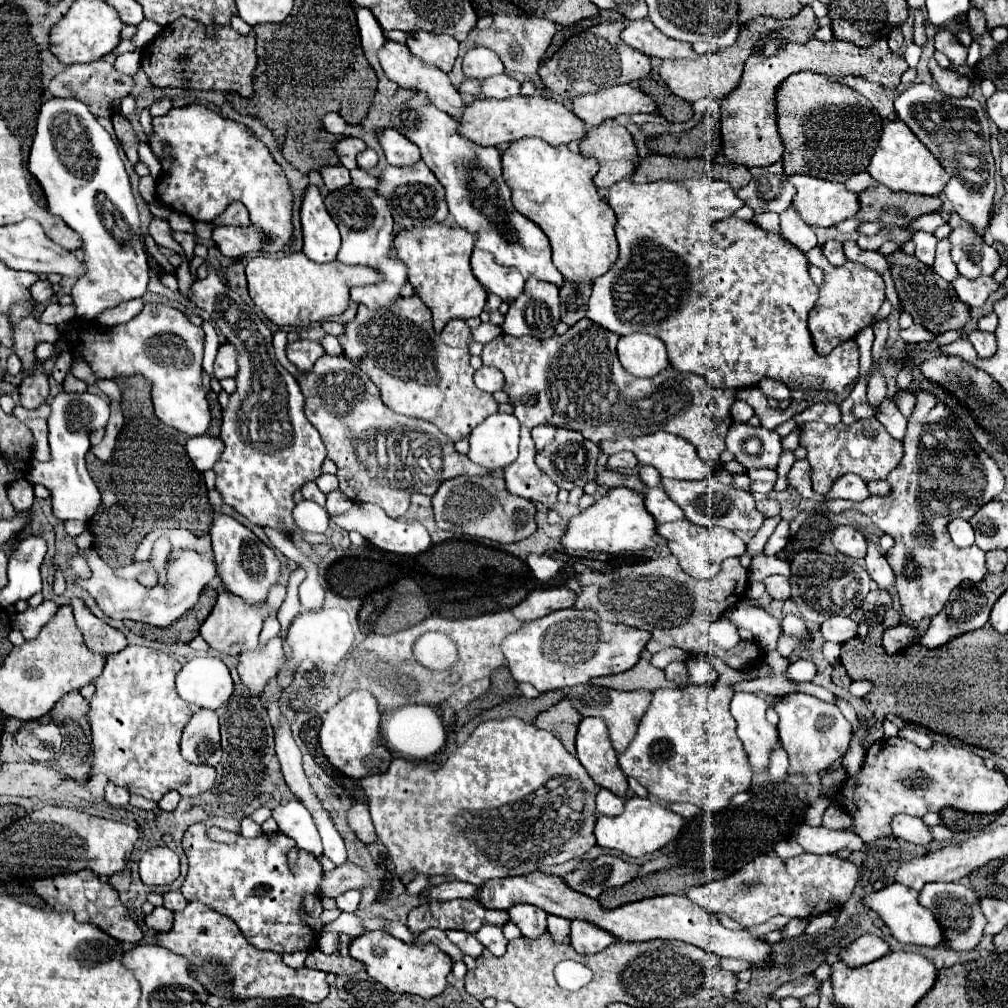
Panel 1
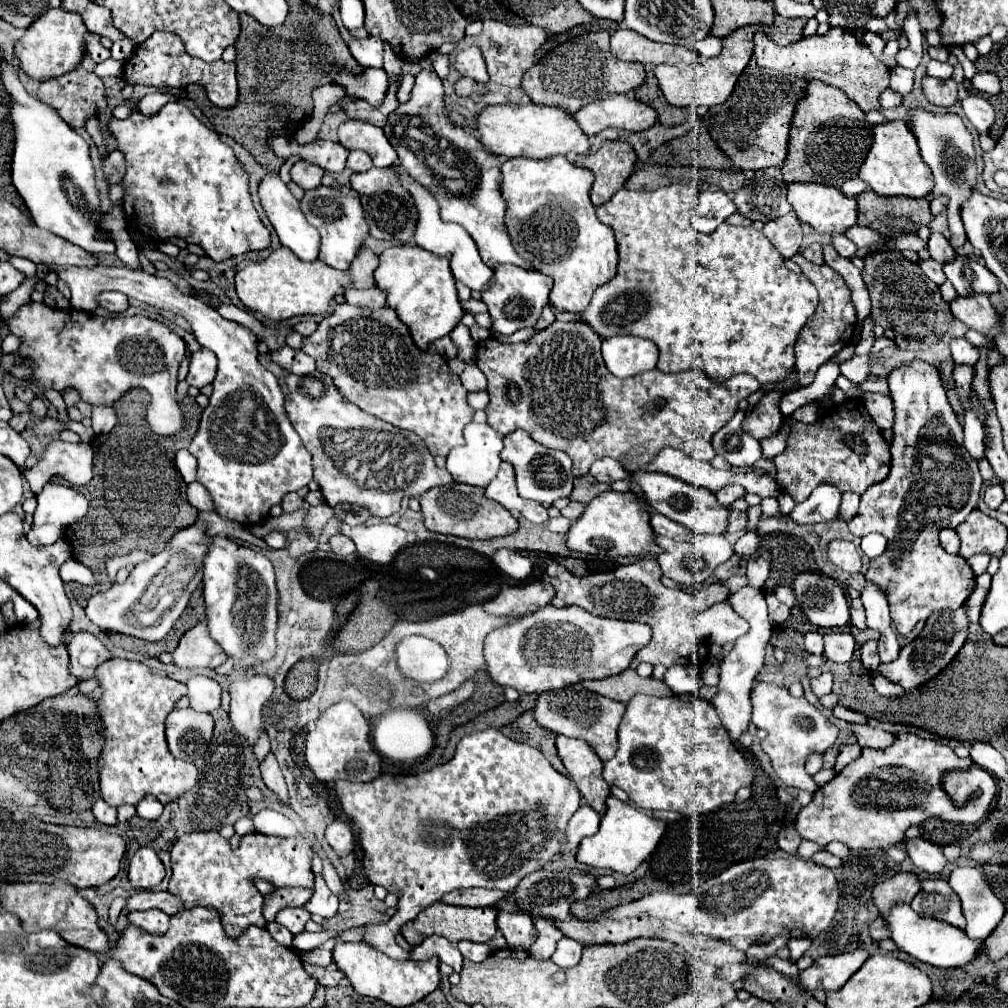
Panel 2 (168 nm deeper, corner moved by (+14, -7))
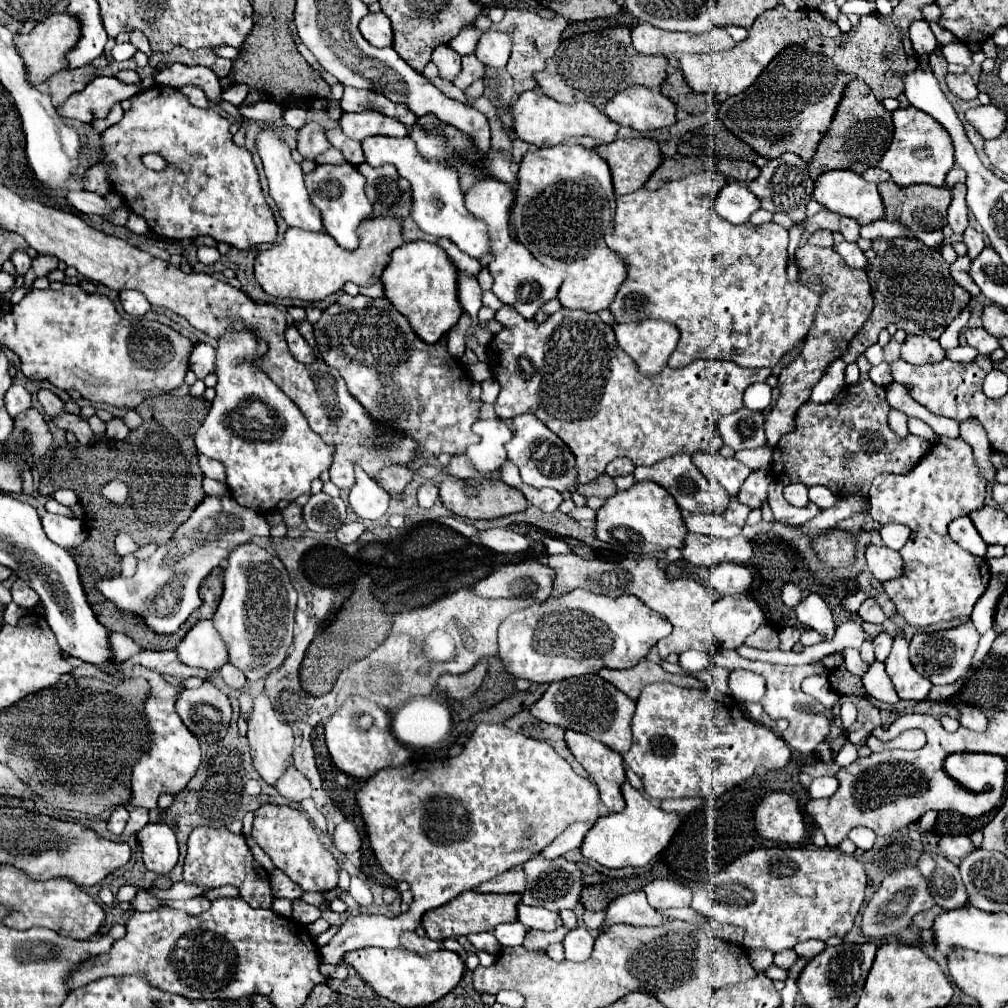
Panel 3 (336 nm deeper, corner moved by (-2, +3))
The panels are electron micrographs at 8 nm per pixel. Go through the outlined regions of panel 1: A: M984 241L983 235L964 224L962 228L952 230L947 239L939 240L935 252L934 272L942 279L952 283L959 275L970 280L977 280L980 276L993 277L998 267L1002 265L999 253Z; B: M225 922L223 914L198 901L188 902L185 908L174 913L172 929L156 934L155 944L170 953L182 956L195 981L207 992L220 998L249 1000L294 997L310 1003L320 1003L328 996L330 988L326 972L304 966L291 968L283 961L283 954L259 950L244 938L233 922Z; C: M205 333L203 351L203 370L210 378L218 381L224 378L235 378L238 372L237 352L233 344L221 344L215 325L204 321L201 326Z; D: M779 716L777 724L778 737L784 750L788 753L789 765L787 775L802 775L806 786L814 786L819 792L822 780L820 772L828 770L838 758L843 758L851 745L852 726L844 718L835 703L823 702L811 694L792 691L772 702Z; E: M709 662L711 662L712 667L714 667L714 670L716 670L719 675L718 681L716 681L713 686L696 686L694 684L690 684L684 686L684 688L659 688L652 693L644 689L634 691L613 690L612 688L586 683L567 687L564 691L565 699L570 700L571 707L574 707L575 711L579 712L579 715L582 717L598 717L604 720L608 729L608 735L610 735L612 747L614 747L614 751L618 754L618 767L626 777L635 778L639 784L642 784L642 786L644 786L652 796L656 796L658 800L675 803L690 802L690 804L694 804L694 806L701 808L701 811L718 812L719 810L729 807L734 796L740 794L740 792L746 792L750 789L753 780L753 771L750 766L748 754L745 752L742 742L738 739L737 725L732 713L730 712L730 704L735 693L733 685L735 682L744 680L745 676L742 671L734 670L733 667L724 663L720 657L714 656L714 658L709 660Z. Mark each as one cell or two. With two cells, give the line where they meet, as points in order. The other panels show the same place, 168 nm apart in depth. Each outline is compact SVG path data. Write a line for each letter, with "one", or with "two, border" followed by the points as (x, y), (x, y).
A: two, border (946, 239), (951, 243), (951, 259), (959, 274)
B: one
C: two, border (220, 345), (216, 350), (212, 364), (212, 372), (215, 376)
D: one
E: two, border (653, 693), (646, 709), (638, 720), (635, 734), (628, 745), (618, 754)

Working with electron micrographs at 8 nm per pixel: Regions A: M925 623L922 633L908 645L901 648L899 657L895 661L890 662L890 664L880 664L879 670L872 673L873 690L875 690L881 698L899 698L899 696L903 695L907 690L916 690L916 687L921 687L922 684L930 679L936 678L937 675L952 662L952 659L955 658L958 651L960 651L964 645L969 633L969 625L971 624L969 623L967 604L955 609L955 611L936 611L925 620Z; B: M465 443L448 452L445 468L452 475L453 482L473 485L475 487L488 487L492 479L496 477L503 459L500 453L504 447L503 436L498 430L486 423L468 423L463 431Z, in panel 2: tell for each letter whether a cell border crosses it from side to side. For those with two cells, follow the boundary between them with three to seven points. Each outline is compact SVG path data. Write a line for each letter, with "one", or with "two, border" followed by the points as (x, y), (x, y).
A: two, border (878, 671), (882, 672), (905, 691)
B: one

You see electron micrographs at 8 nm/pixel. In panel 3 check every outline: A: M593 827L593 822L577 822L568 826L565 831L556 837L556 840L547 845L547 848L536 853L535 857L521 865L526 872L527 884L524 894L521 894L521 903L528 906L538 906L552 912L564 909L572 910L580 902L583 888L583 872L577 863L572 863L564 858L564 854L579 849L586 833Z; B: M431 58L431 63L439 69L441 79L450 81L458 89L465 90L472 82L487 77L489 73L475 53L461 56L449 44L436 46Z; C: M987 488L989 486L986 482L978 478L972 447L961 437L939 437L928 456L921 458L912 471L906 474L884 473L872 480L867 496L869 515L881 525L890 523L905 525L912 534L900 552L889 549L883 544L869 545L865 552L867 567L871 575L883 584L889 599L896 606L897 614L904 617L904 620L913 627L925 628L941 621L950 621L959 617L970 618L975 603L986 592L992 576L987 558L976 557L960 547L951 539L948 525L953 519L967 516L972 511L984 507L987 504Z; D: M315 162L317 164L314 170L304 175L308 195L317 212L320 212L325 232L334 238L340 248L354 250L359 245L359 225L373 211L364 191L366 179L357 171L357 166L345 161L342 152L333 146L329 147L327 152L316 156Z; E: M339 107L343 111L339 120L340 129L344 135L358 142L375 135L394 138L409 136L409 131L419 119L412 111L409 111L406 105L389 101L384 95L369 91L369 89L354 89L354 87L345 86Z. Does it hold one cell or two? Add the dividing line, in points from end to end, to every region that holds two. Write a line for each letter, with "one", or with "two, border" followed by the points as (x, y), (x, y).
A: two, border (563, 856), (556, 858), (535, 857)
B: two, border (461, 56), (460, 71), (452, 81)
C: two, border (899, 552), (900, 558), (903, 561), (903, 572), (896, 578), (886, 580), (883, 584)
D: two, border (344, 161), (330, 163), (317, 164)
E: two, border (343, 112), (377, 110), (397, 119), (408, 131)

